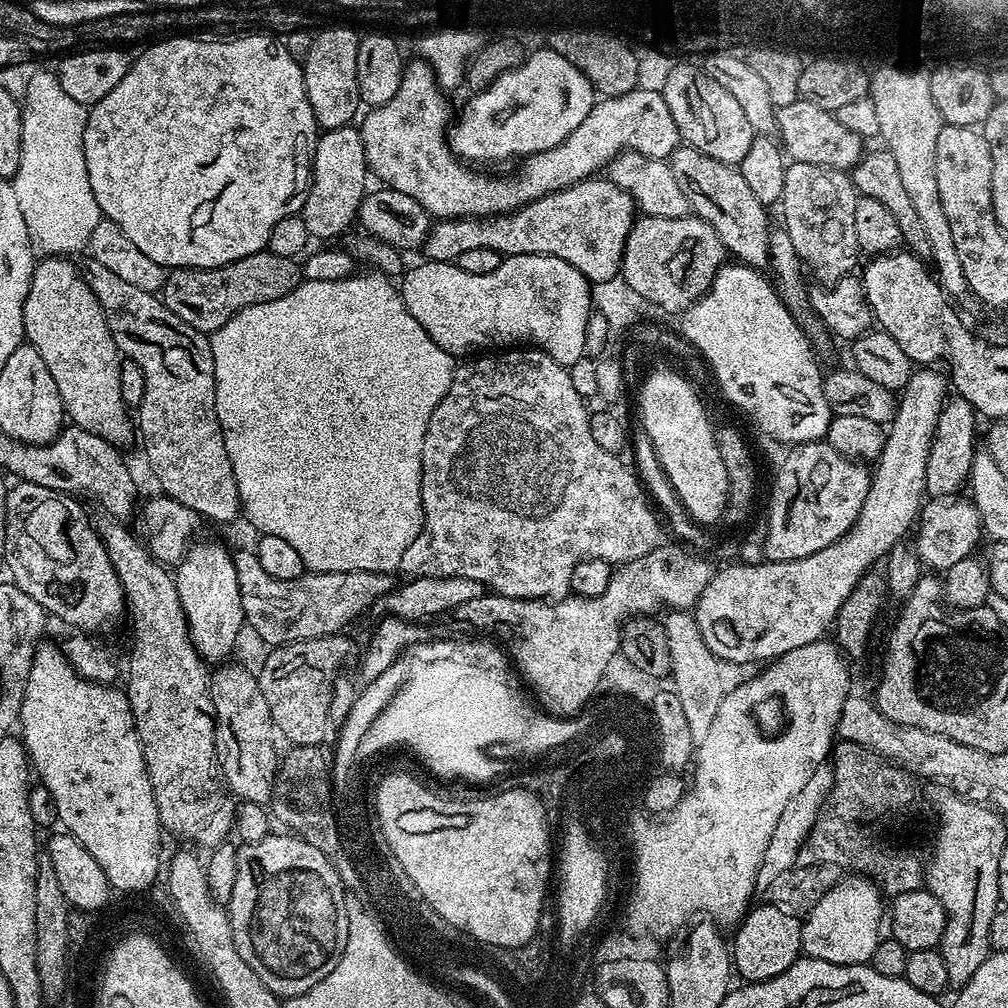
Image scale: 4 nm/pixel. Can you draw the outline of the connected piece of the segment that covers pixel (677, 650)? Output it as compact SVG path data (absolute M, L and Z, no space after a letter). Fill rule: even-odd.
M668 610L663 613L662 623L666 632L666 643L670 646L671 691L675 692L678 702L682 702L682 714L686 714L686 726L692 736L693 745L699 746L714 722L714 714L722 704L726 691L722 662L708 649L702 638L695 615L684 610Z

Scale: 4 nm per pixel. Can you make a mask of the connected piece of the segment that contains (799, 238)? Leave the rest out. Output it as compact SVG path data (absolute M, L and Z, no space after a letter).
M805 162L788 164L786 182L782 182L778 201L778 209L784 215L782 231L790 234L801 265L808 272L812 271L821 285L831 286L855 269L852 267L858 257L854 238L854 202L857 195L847 171Z

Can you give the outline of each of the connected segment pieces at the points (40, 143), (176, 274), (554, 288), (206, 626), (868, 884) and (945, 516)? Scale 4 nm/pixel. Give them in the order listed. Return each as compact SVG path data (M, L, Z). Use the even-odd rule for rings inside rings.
M36 72L28 80L22 95L22 111L20 125L20 161L18 170L10 177L14 190L14 199L22 209L22 219L26 221L26 234L30 238L33 249L41 257L71 257L71 252L83 253L90 242L90 234L94 226L102 219L98 198L94 198L94 190L90 190L90 178L86 170L86 154L84 153L84 131L88 121L88 108L74 102L66 90L62 90L59 75L52 72Z
M267 250L238 258L217 268L173 268L165 275L162 299L182 322L205 334L217 332L236 312L262 302L286 298L302 283L302 264Z
M518 254L503 257L498 270L491 274L466 274L452 262L424 260L419 263L413 268L411 265L399 281L400 297L406 302L406 310L414 314L418 326L422 326L422 330L426 330L426 334L430 334L430 338L452 357L464 358L477 350L531 346L554 358L554 362L570 366L586 355L586 322L594 311L594 288L570 262L546 254Z
M212 540L195 544L185 551L180 563L175 565L176 589L196 652L209 665L216 666L231 657L228 655L235 650L240 631L245 631L242 594L238 590L233 553L228 553L222 545Z
M862 875L844 876L803 917L800 925L803 955L835 964L868 964L882 939L880 900L882 893L871 880Z
M935 497L925 501L920 509L914 532L916 538L912 541L912 546L927 569L930 567L938 572L947 571L954 563L971 557L980 536L983 537L984 532L976 505L969 499L961 498Z

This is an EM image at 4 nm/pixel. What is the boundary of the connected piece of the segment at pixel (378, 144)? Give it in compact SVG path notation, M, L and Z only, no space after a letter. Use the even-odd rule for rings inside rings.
M416 58L405 67L402 86L390 102L363 113L358 127L364 157L368 163L369 173L376 176L381 185L402 190L402 194L410 194L414 202L421 204L433 218L459 220L461 218L483 218L486 216L503 216L505 212L515 212L524 204L534 202L551 192L569 188L580 180L586 180L597 175L599 170L607 169L608 165L622 152L637 152L647 156L649 160L667 161L676 148L681 147L682 141L678 134L678 126L674 126L674 118L670 115L670 108L666 106L663 91L637 86L632 91L621 96L609 96L597 99L596 105L582 118L582 126L574 130L558 146L545 152L539 152L527 157L519 165L520 176L487 176L487 171L477 170L465 161L456 157L448 147L448 130L450 115L448 116L448 100L432 67L423 60Z

